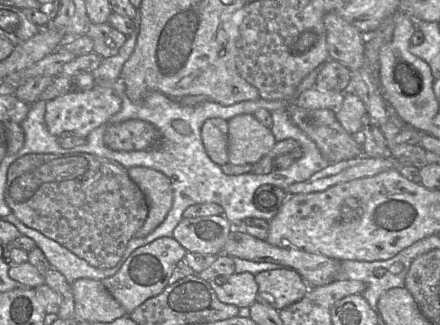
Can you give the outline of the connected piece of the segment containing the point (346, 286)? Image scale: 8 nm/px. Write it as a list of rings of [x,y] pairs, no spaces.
[[[335,280],[328,285],[310,288],[307,297],[319,306],[331,309],[344,297],[353,294],[362,295],[365,289],[365,283],[358,280]]]

